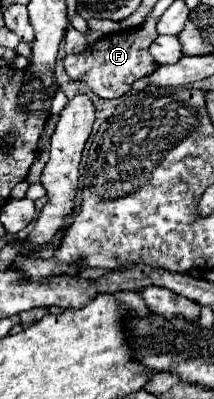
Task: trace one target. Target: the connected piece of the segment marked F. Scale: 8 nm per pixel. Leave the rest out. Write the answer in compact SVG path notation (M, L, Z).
M158 18L148 20L137 28L120 32L120 34L112 34L112 36L104 36L98 42L90 44L80 54L68 54L63 59L66 74L70 76L70 80L88 84L88 88L100 98L120 98L120 96L124 96L136 80L152 74L158 66L158 62L148 54L150 44L158 38L156 24L158 24Z

